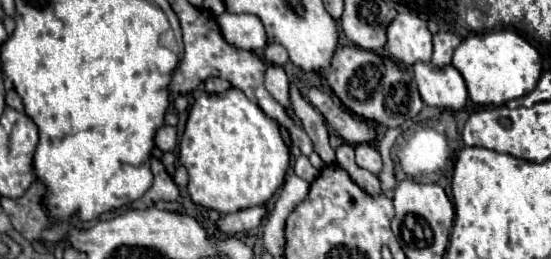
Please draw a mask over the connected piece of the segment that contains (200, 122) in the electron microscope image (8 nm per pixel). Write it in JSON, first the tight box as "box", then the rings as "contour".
{"box":[180,87,290,215],"contour":[[[232,87],[220,95],[204,91],[194,101],[184,135],[180,139],[180,163],[188,169],[188,193],[196,205],[214,209],[222,215],[262,205],[284,183],[290,159],[290,148],[282,138],[278,123],[264,115],[264,111],[256,103],[252,103],[240,89]]]}

